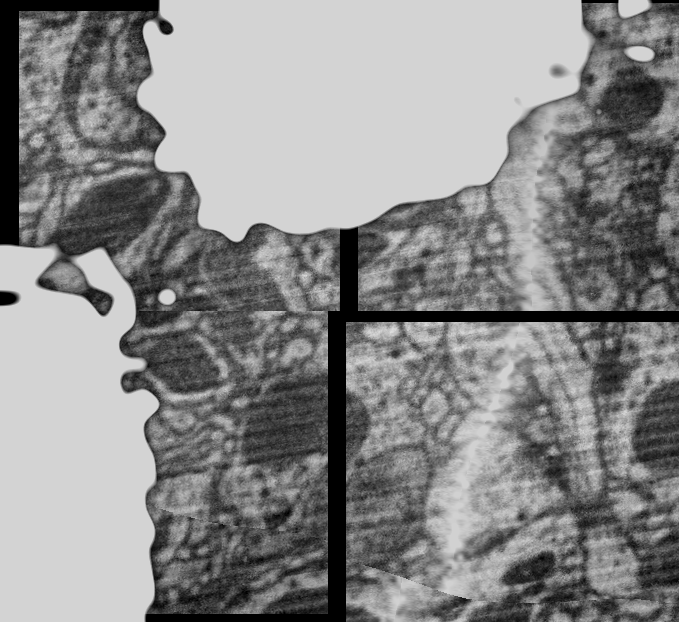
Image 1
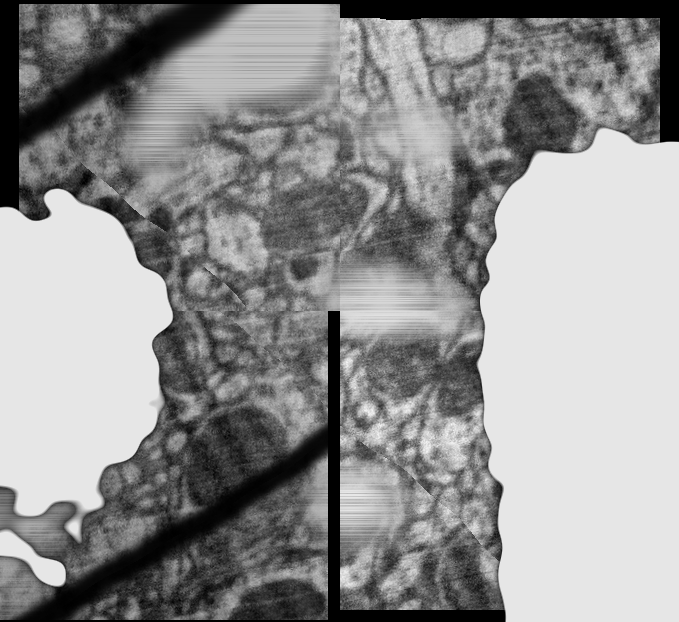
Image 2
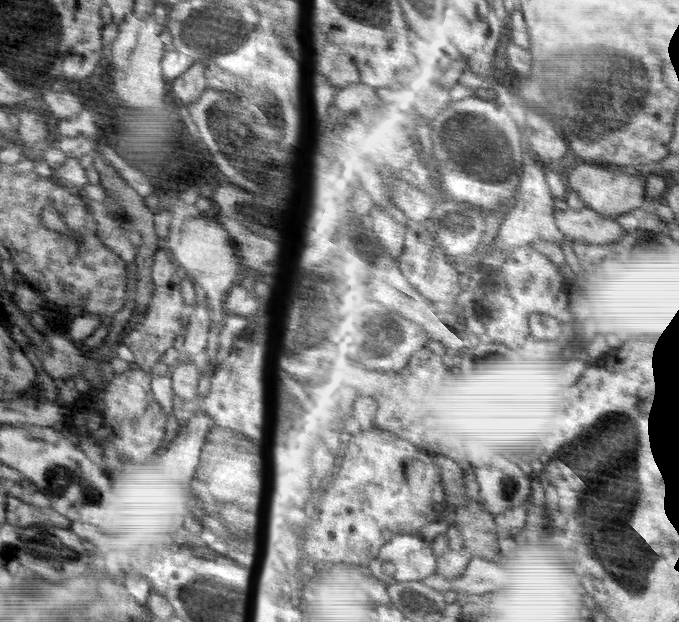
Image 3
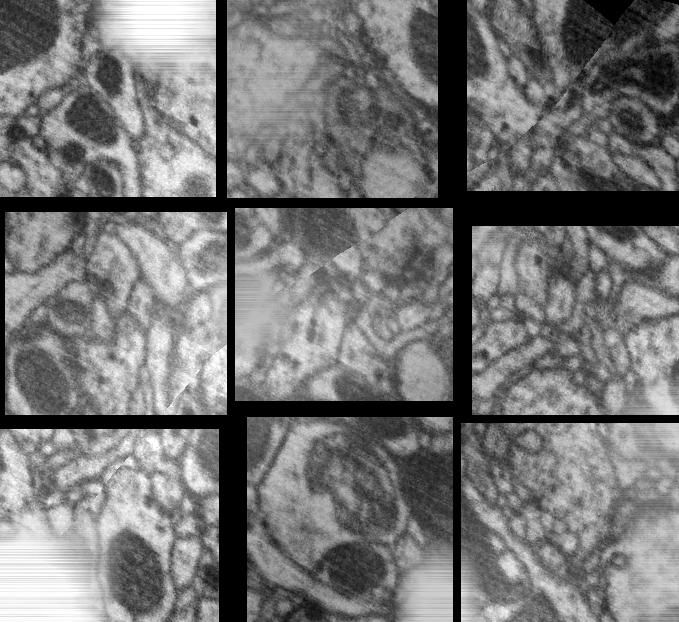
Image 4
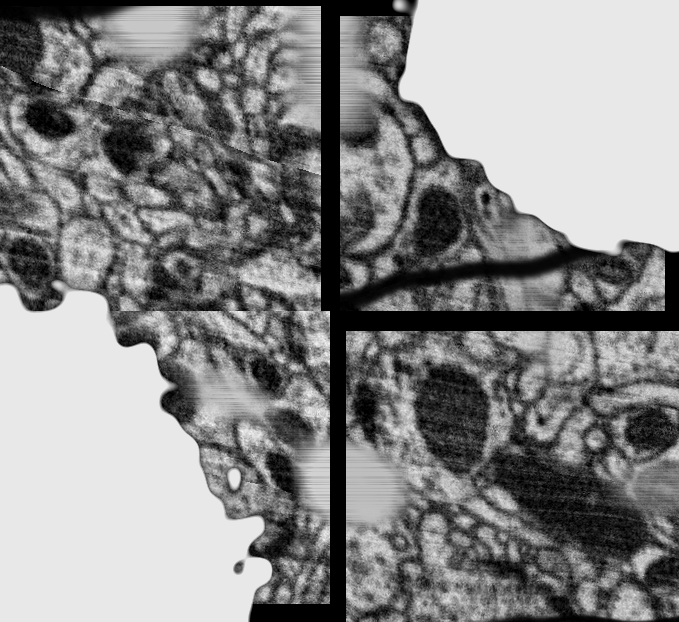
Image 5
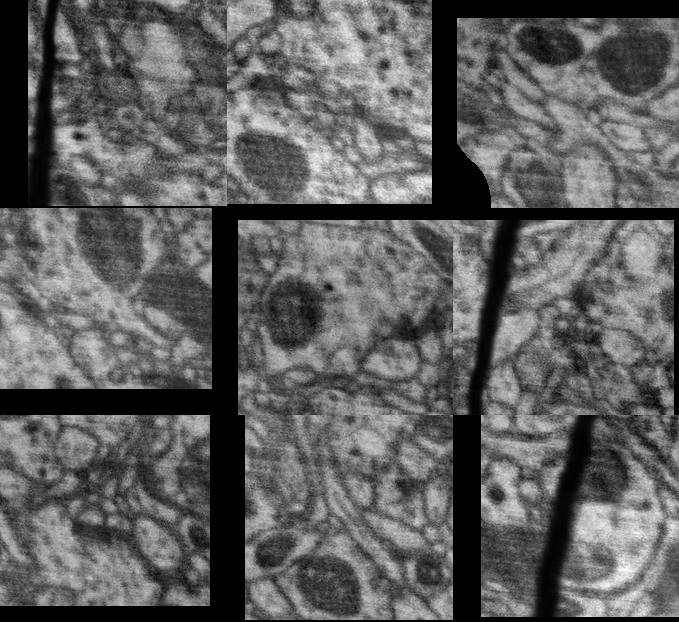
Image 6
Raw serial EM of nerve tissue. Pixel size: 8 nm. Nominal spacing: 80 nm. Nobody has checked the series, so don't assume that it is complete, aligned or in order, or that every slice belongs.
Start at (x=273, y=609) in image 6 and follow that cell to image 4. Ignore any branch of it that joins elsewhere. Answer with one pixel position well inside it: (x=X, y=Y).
(x=267, y=213)

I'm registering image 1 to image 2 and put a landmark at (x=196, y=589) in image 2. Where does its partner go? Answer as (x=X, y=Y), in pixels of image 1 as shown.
(x=234, y=595)

